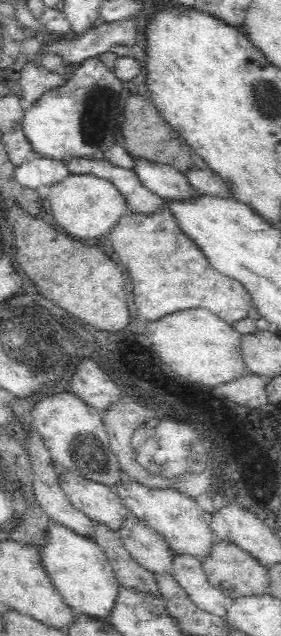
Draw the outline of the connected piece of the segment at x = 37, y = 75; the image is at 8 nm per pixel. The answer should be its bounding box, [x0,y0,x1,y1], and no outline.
[18,59,67,106]

